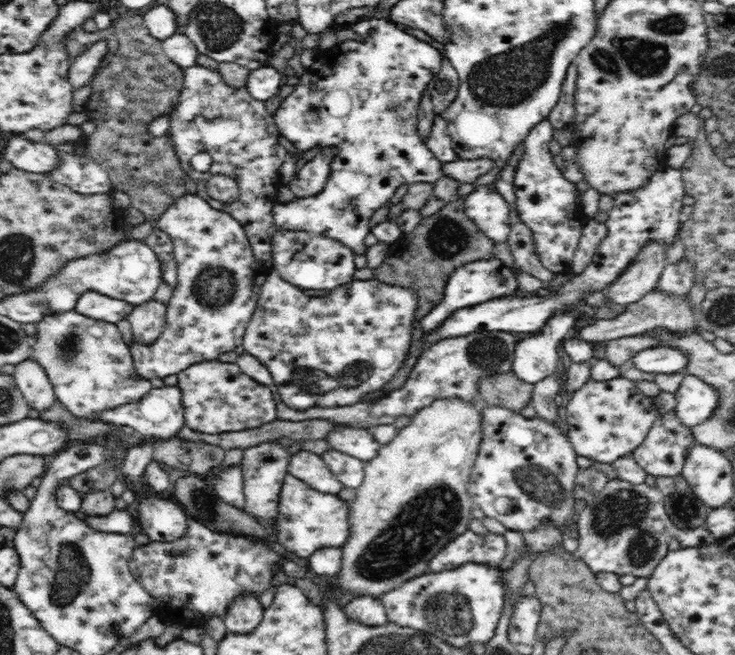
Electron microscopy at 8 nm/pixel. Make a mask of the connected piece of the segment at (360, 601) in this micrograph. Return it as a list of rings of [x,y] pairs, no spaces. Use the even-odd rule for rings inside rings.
[[[354,596],[345,600],[344,615],[366,626],[382,626],[387,623],[386,611],[381,598]]]

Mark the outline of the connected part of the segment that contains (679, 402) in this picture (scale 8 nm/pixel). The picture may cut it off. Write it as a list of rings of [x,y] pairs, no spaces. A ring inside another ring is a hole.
[[[690,374],[682,378],[675,397],[676,416],[689,429],[709,419],[719,403],[719,392]]]

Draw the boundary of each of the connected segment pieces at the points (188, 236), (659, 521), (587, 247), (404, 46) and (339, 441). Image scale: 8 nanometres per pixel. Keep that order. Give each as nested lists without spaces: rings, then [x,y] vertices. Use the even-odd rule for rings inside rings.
[[[185,194],[182,198],[178,198],[176,203],[172,204],[172,206],[168,207],[161,214],[156,223],[158,228],[170,235],[171,241],[173,242],[173,255],[177,264],[177,283],[173,288],[172,298],[170,298],[167,304],[165,325],[160,337],[152,344],[136,343],[136,341],[133,340],[131,346],[129,346],[134,368],[136,372],[146,380],[152,380],[152,378],[163,379],[166,378],[166,376],[170,376],[170,374],[178,374],[193,364],[216,360],[220,354],[230,352],[234,350],[236,346],[240,346],[243,342],[246,326],[248,326],[250,318],[253,317],[252,313],[257,305],[260,287],[266,280],[266,275],[273,270],[271,264],[260,265],[254,260],[253,250],[247,241],[243,226],[237,220],[234,220],[227,212],[210,207],[210,204],[206,203],[205,200],[197,194]]]
[[[612,479],[578,512],[578,558],[597,575],[610,572],[622,577],[650,577],[662,558],[674,550],[710,546],[718,540],[707,529],[681,530],[665,510],[665,496],[658,487]]]
[[[590,218],[582,227],[582,234],[574,253],[574,258],[569,272],[579,275],[586,266],[592,262],[594,253],[601,240],[606,236],[607,226],[605,223],[598,223],[594,218]]]
[[[362,19],[350,27],[363,37],[363,41],[339,41],[330,50],[321,50],[316,62],[307,69],[306,77],[301,78],[290,96],[282,99],[273,115],[278,133],[290,140],[298,151],[307,151],[314,146],[337,148],[324,190],[314,197],[278,203],[273,208],[273,217],[278,229],[324,235],[342,242],[359,255],[366,253],[368,248],[364,238],[371,232],[370,217],[390,201],[402,184],[433,183],[443,176],[442,162],[418,136],[418,105],[445,59],[438,45],[404,32],[392,20]]]
[[[341,425],[339,428],[330,430],[325,440],[332,449],[352,455],[363,462],[376,457],[381,447],[371,435],[371,430],[357,429],[348,425]]]

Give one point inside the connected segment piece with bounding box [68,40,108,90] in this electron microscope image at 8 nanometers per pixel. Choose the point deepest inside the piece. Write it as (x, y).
(82, 70)

